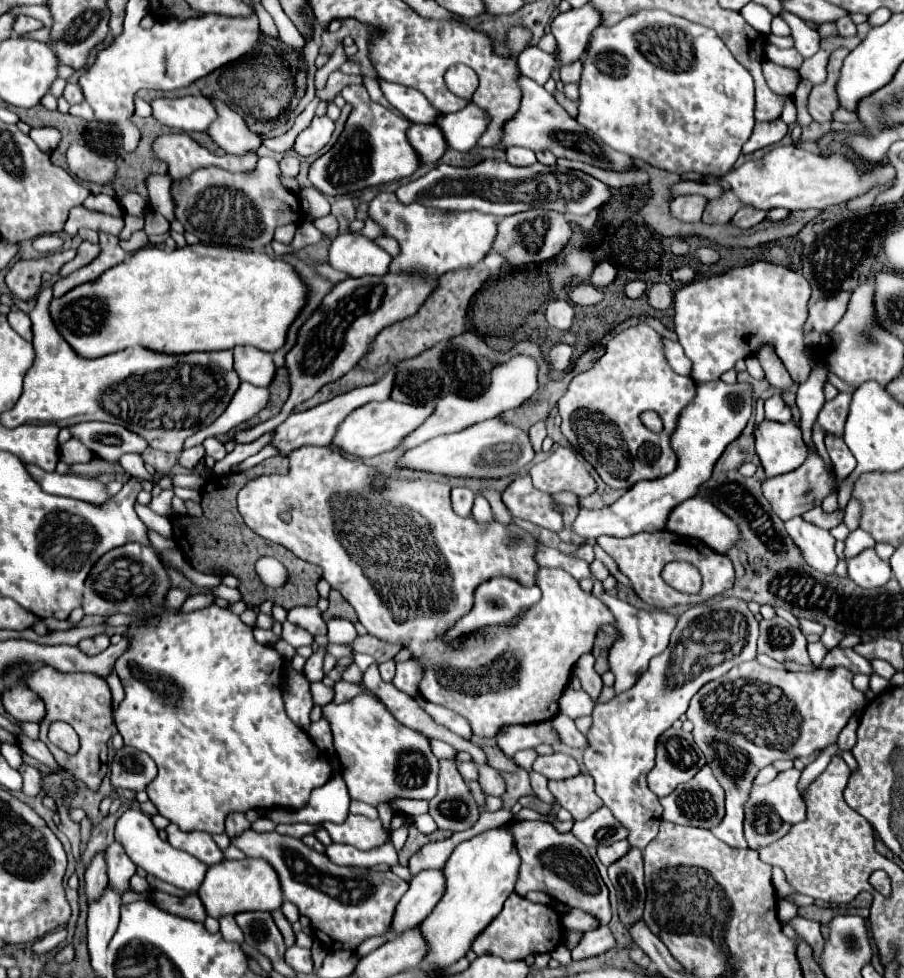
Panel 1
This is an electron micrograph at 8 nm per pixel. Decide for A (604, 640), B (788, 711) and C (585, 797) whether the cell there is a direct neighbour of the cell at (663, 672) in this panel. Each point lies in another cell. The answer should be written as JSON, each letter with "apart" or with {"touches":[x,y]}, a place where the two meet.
{"A":"apart","B":{"touches":[714,679]},"C":{"touches":[594,787]}}

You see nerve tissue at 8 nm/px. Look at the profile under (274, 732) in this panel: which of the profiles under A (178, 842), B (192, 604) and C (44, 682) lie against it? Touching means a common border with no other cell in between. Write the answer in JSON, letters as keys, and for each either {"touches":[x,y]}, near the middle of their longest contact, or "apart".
{"A":{"touches":[191,830]},"B":{"touches":[194,610]},"C":{"touches":[114,721]}}

